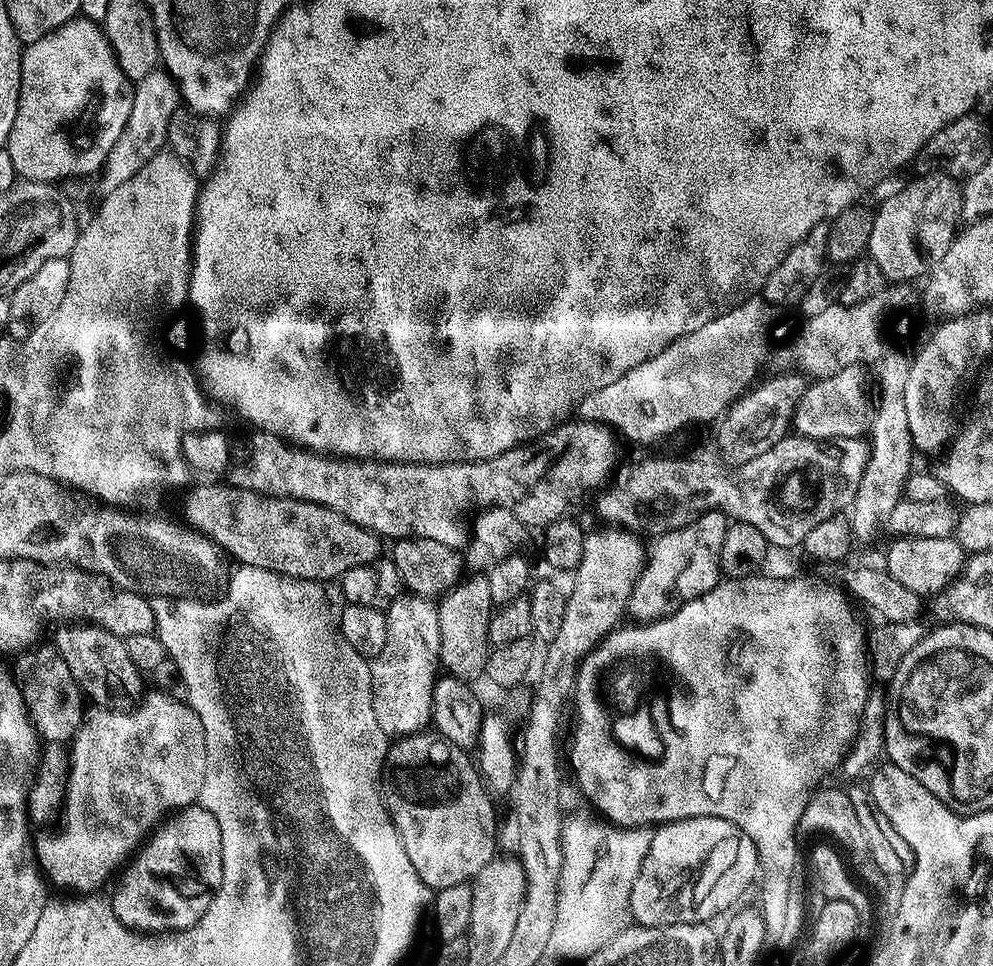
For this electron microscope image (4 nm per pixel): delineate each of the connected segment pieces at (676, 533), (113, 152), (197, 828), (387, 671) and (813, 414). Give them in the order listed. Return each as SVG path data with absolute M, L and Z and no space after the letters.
M709 511L703 515L697 515L694 520L682 525L681 528L661 531L657 535L657 540L650 544L650 551L644 561L644 569L638 574L632 592L628 595L627 615L632 615L633 621L636 622L660 620L669 612L681 608L686 602L690 602L715 588L718 583L718 547L729 523L729 518L722 512Z
M149 70L141 80L135 81L131 89L130 114L126 118L126 124L118 140L110 150L106 158L102 172L112 179L112 182L120 183L130 177L148 161L154 152L159 152L165 147L168 138L168 95L173 95L174 82L167 72L163 70Z
M205 808L179 809L149 835L119 873L120 881L118 876L116 889L110 895L112 913L120 924L137 934L185 932L210 906L212 893L220 884L221 866L218 822Z
M401 594L394 600L388 601L384 612L384 642L379 645L376 657L372 660L372 669L368 672L368 688L372 691L372 720L388 735L388 738L413 736L416 732L423 732L429 727L432 719L432 664L434 668L434 648L430 643L436 639L436 604L431 599L411 594Z
M860 366L843 368L838 370L838 374L822 376L809 383L792 415L790 424L795 435L821 442L835 442L851 436L863 437L870 424L870 396L868 400L868 380L862 369Z

